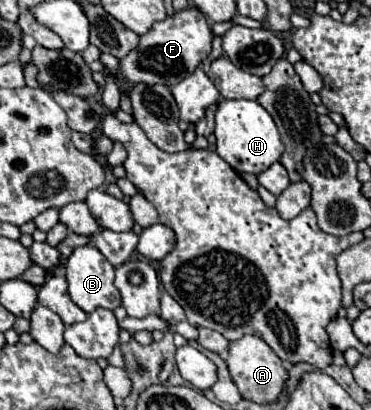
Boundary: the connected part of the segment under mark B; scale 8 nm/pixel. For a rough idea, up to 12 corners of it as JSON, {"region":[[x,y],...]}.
{"region":[[95,246],[65,264],[71,300],[83,310],[121,306],[115,268]]}

